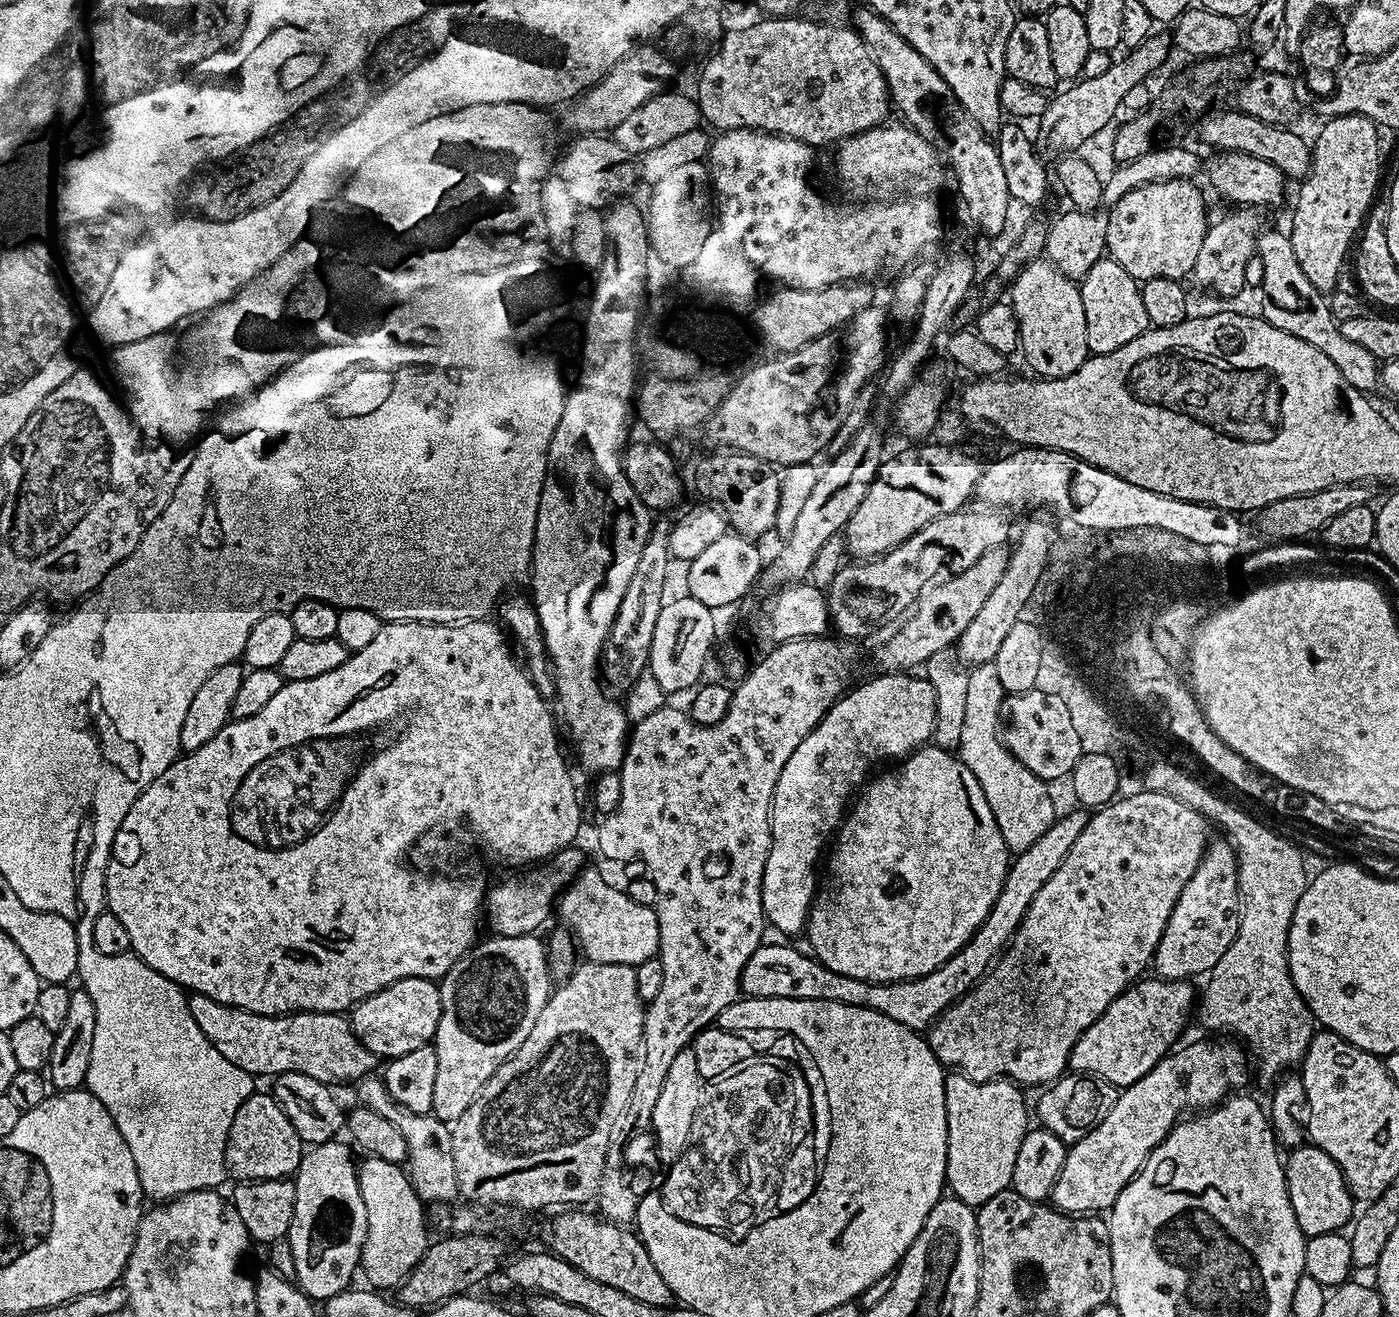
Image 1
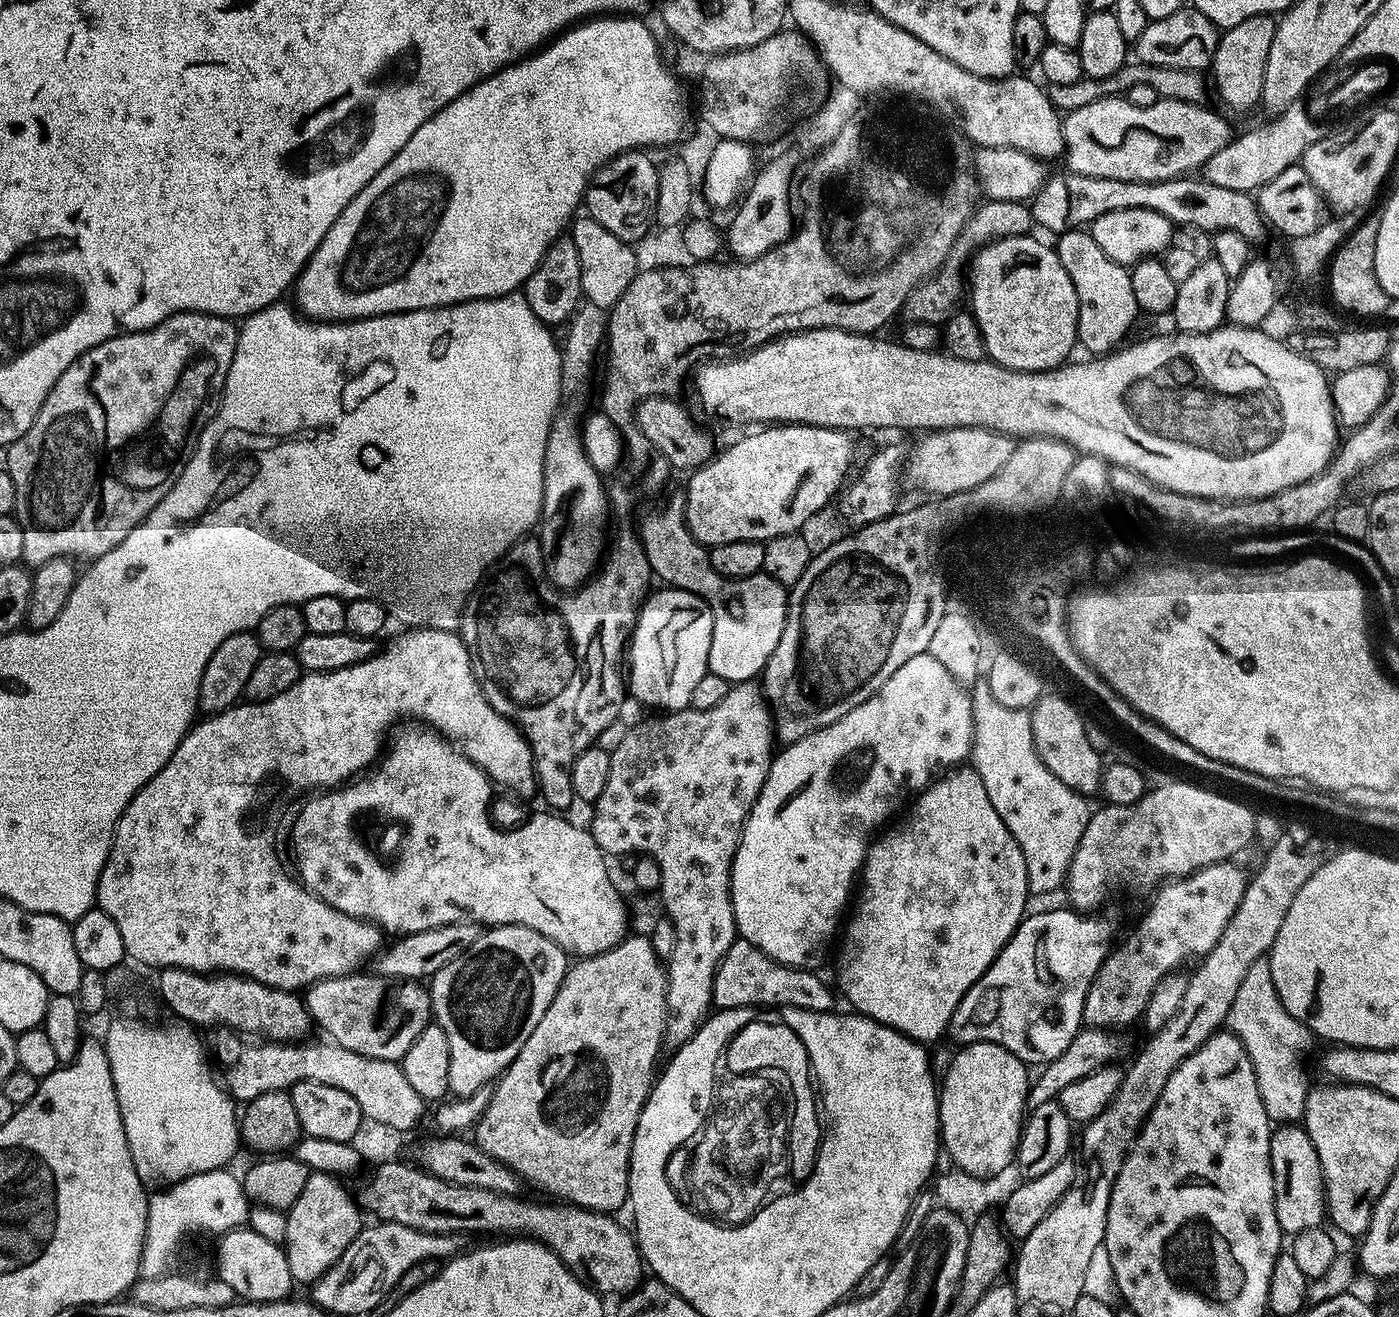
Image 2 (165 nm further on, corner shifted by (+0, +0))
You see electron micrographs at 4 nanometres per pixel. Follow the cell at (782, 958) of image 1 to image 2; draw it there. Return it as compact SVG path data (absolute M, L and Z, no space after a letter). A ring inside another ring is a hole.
M737 939L726 950L712 987L712 1002L717 1009L756 1008L773 1009L801 1008L815 1012L831 1012L837 1007L832 992L816 977L815 971L807 968L791 968L770 958L758 946Z

